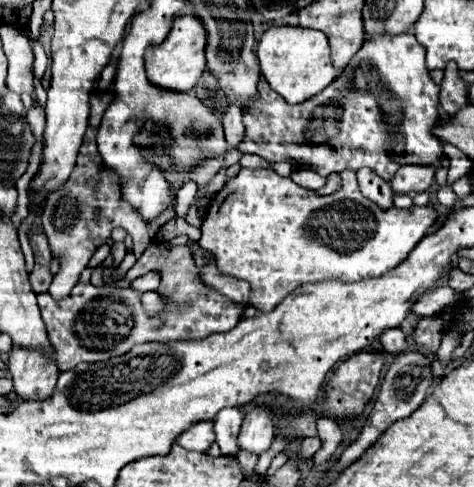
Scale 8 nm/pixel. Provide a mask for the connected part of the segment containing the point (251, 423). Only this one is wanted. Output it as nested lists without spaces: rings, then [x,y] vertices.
[[[256,404],[252,410],[246,412],[238,444],[242,450],[262,454],[274,440],[274,422],[270,404]]]

